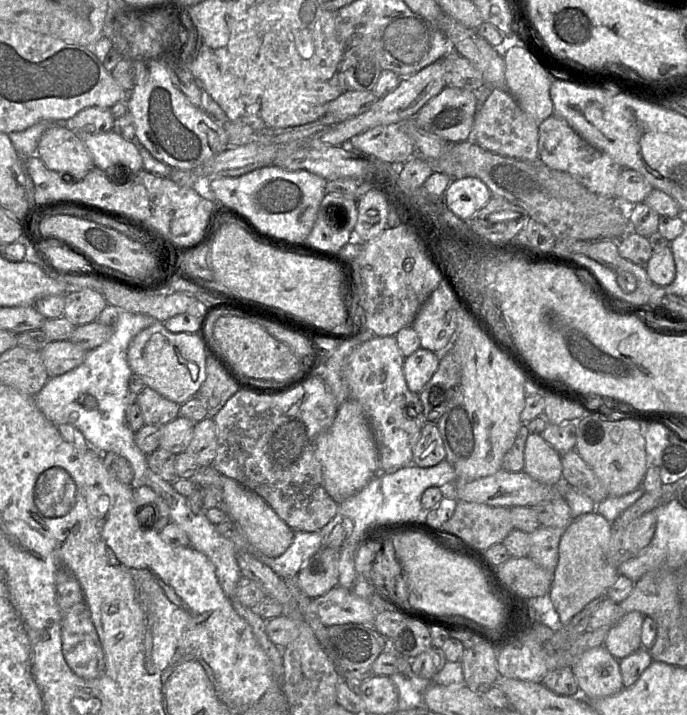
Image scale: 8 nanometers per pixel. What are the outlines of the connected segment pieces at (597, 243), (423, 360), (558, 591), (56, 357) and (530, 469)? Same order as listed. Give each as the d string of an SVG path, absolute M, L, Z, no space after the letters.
M556 239L552 251L565 255L582 254L616 273L631 273L639 285L652 283L644 266L634 264L619 255L615 240Z
M422 347L405 357L403 373L409 390L419 394L436 372L439 361L435 352Z
M596 511L573 518L564 530L558 547L558 563L548 593L562 626L615 583L618 568L607 561L611 534L611 523Z
M69 340L52 341L40 350L49 378L67 373L81 365L87 352Z
M529 434L524 449L523 471L535 480L555 485L562 479L561 455L540 434Z

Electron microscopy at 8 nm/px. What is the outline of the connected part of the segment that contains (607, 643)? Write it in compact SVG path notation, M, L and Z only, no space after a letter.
M632 611L624 615L607 633L603 645L617 660L641 648L643 620L642 613Z

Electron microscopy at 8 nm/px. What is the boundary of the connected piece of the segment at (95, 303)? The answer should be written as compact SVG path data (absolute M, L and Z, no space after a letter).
M91 289L67 293L64 315L76 327L96 321L108 305L103 295Z

